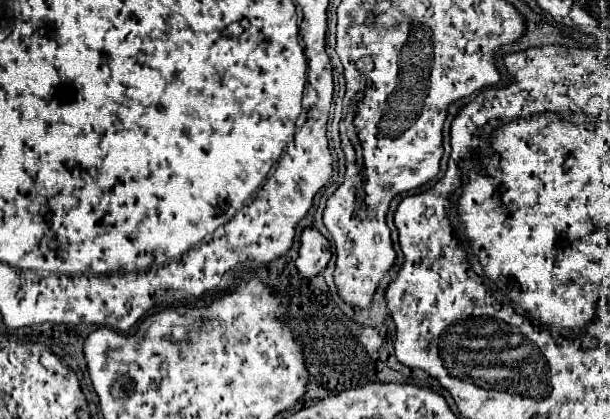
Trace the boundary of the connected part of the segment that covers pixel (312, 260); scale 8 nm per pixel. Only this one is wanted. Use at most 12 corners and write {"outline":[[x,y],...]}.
{"outline":[[303,229],[295,265],[311,279],[329,263],[329,241]]}

